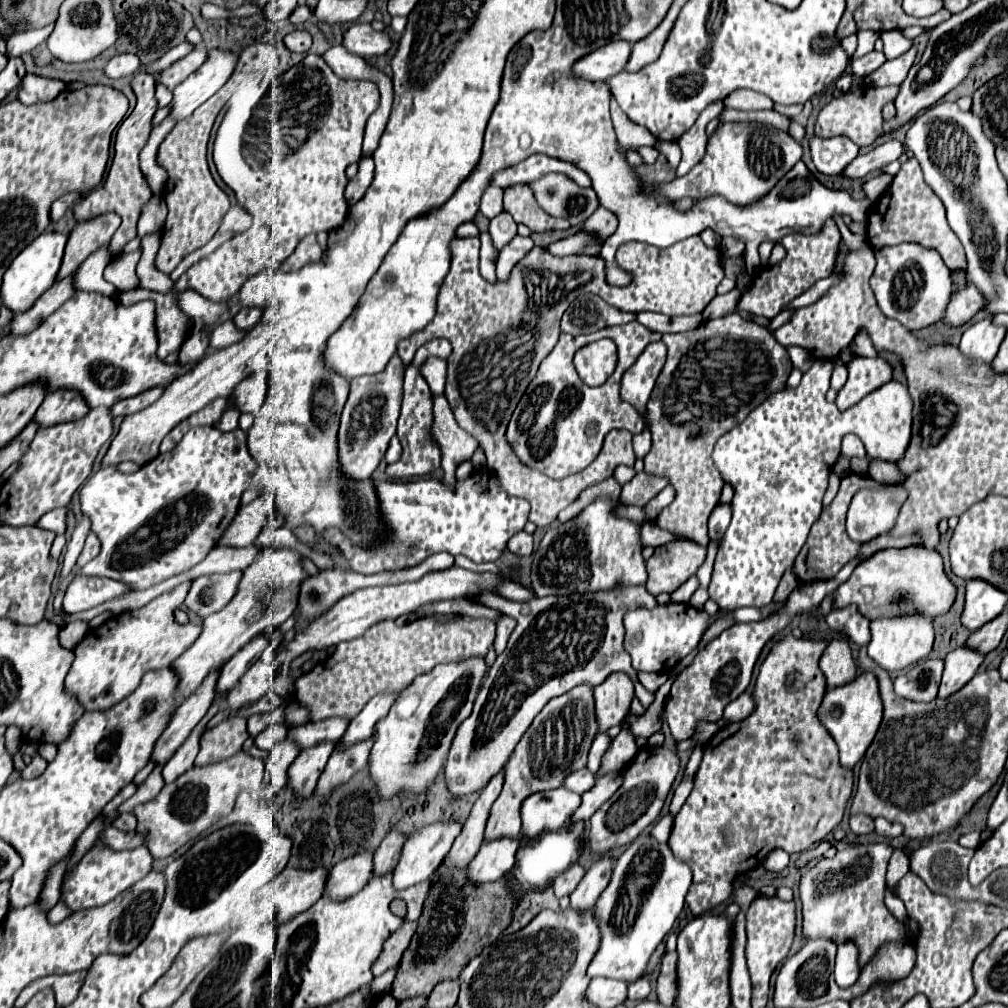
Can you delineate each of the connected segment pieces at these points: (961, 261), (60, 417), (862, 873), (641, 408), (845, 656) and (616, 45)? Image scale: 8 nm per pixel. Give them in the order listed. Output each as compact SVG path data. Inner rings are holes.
M910 157L902 165L902 169L892 181L892 187L880 197L880 201L876 201L872 211L868 217L868 241L872 247L898 245L902 241L916 241L920 245L938 249L938 253L942 255L942 259L946 261L950 269L958 269L958 267L966 269L966 257L964 257L962 243L950 229L946 221L946 209L942 201L938 201L938 195L926 185L920 163L914 157ZM878 205L880 205L880 213L884 215L884 219L878 219ZM872 211L876 213L876 217L872 217Z
M48 393L42 401L42 405L38 407L36 415L34 415L34 423L38 423L38 427L52 427L58 423L66 423L66 421L76 421L82 419L86 413L90 411L88 405L82 405L82 399L78 397L78 393Z
M868 843L868 845L858 845L852 849L838 851L832 859L820 857L812 867L806 867L800 877L800 899L802 899L802 915L804 915L802 943L808 943L812 939L828 939L836 945L852 941L860 951L858 963L862 971L874 959L874 955L884 943L904 939L904 923L900 923L884 905L884 883L886 883L884 877L886 877L890 855L892 855L892 847L888 843Z
M662 341L650 343L642 357L636 359L636 363L624 373L620 383L620 397L634 405L634 409L646 419L646 405L650 399L650 393L654 389L656 377L666 361L666 345Z
M834 639L826 647L822 659L820 659L820 669L826 677L826 687L842 687L852 683L858 673L856 673L856 663L850 651L850 645L846 639Z
M612 41L574 61L572 73L574 77L586 81L608 81L624 69L630 49L632 47L626 41Z

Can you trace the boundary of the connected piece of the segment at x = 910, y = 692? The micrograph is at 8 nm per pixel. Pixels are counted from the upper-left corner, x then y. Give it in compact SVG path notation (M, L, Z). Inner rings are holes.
M924 659L916 663L910 671L894 679L894 693L908 701L932 701L936 699L940 677L942 677L942 659Z

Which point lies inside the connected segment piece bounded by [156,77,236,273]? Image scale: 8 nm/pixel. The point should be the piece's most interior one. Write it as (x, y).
(196, 205)

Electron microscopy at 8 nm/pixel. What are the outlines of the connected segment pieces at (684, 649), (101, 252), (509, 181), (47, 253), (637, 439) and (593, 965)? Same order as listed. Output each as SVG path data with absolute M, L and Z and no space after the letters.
M668 603L658 605L654 609L634 609L626 613L624 627L624 649L632 657L632 667L636 671L650 671L650 673L668 673L676 667L680 659L684 659L690 651L696 649L704 631L720 621L720 619L734 619L734 621L758 621L762 619L762 611L754 607L738 607L738 609L720 609L718 617L712 619L706 611L698 611L688 603Z
M108 247L98 249L98 253L92 253L80 269L74 273L74 289L76 291L98 291L106 297L118 297L118 289L112 287L104 277L102 271L108 265Z
M532 155L530 159L522 161L518 167L510 167L504 173L494 175L492 183L506 189L516 183L532 183L550 171L560 171L564 175L570 175L578 185L584 185L584 187L590 185L590 177L580 167L576 167L574 163L568 163L568 161L546 157L546 155Z
M44 231L42 235L38 235L8 267L8 271L4 273L4 283L2 283L2 303L6 307L10 307L14 313L22 313L26 309L30 309L34 305L34 301L54 285L56 281L56 273L60 269L62 263L62 255L64 255L64 247L66 247L68 237L64 233L58 231Z
M648 429L638 433L638 435L634 435L634 453L636 453L638 459L644 459L650 449L652 449L652 437L650 437Z
M640 835L618 857L608 887L598 897L594 915L600 929L600 947L588 965L588 977L638 979L650 957L672 929L684 907L684 897L692 881L690 867L678 861L668 845Z

